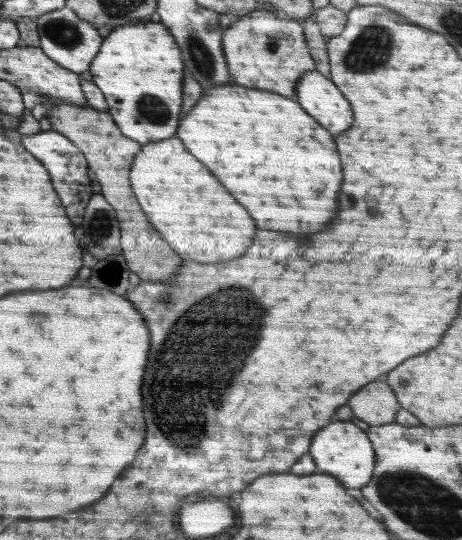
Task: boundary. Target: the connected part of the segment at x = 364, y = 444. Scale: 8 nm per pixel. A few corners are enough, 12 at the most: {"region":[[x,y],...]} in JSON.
{"region":[[351,420],[327,425],[311,457],[349,489],[371,479],[371,441]]}

